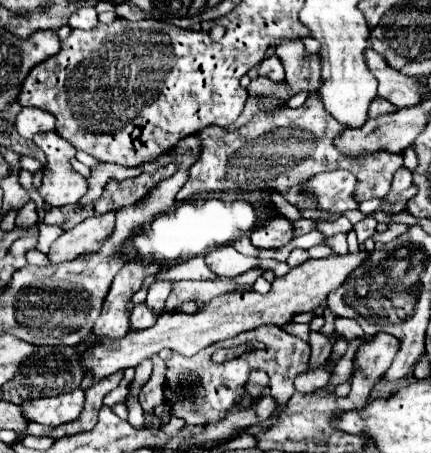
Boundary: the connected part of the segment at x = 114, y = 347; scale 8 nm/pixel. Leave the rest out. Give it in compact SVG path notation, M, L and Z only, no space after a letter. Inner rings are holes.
M360 251L356 255L346 253L346 255L332 255L332 257L326 257L326 259L310 259L310 261L302 263L300 267L290 269L288 275L274 279L272 289L264 295L254 293L254 291L224 293L224 295L214 297L212 301L200 305L194 315L162 313L158 317L156 325L152 325L150 329L128 331L128 335L124 339L118 339L118 341L102 339L94 347L88 347L88 351L82 357L84 369L94 373L92 383L96 383L96 381L116 373L118 369L136 367L140 361L160 353L162 349L172 349L180 355L192 357L200 349L208 347L216 341L236 337L242 331L250 331L250 329L256 329L260 325L282 327L288 321L292 321L294 313L306 313L306 311L312 311L312 309L320 307L322 301L326 299L326 295L330 291L338 289L346 281L346 277L364 261L364 257L366 257L366 253Z

